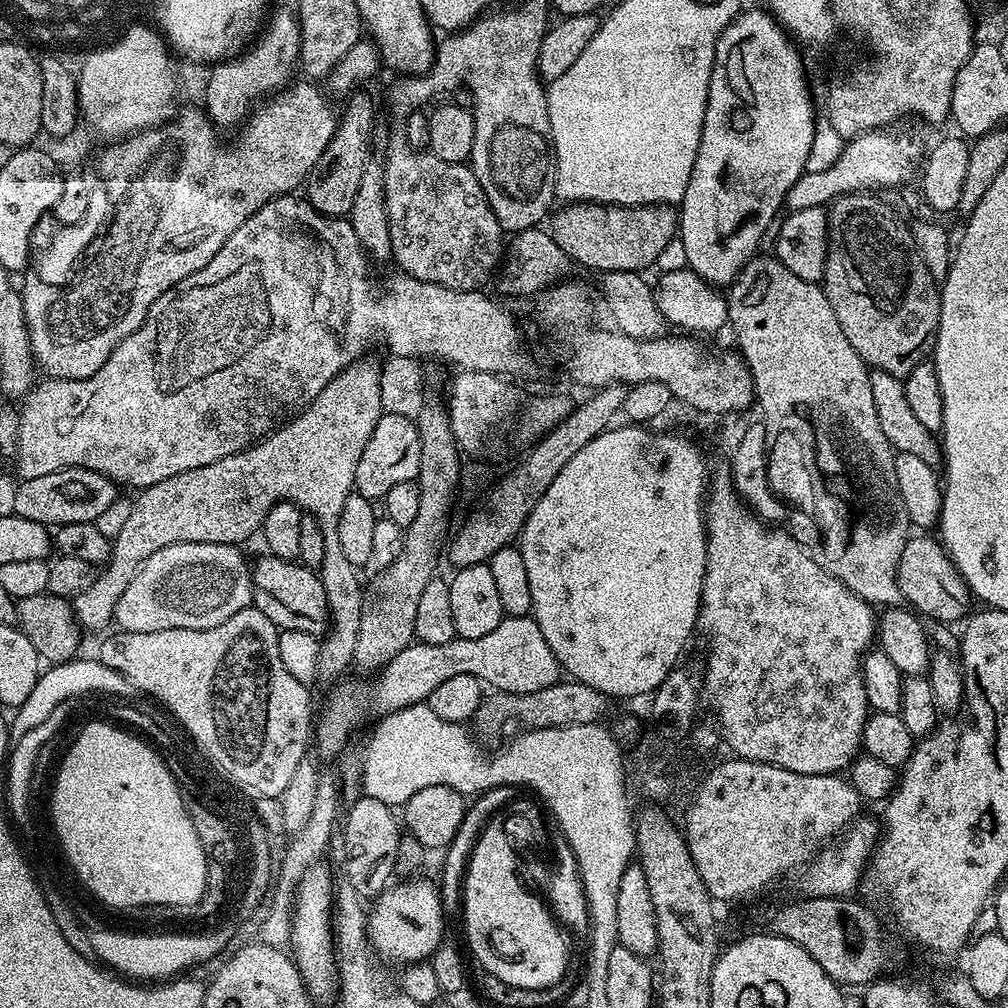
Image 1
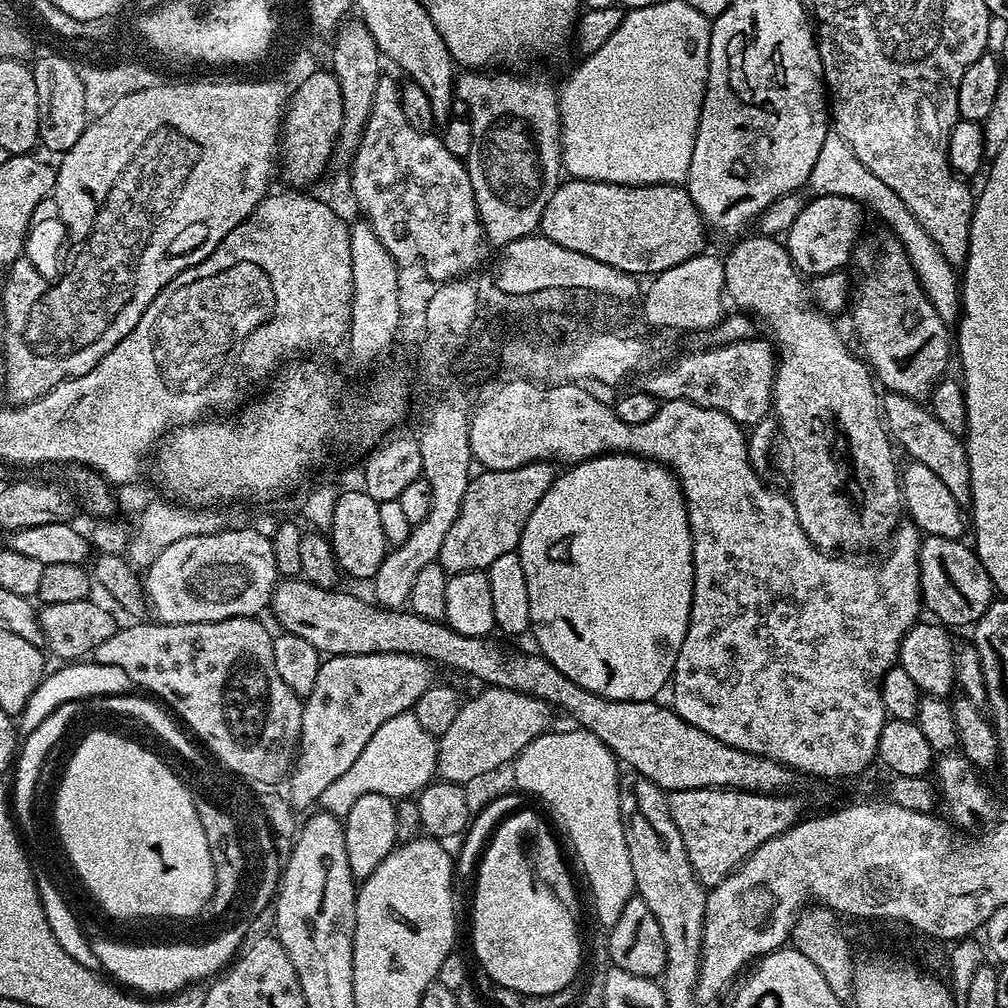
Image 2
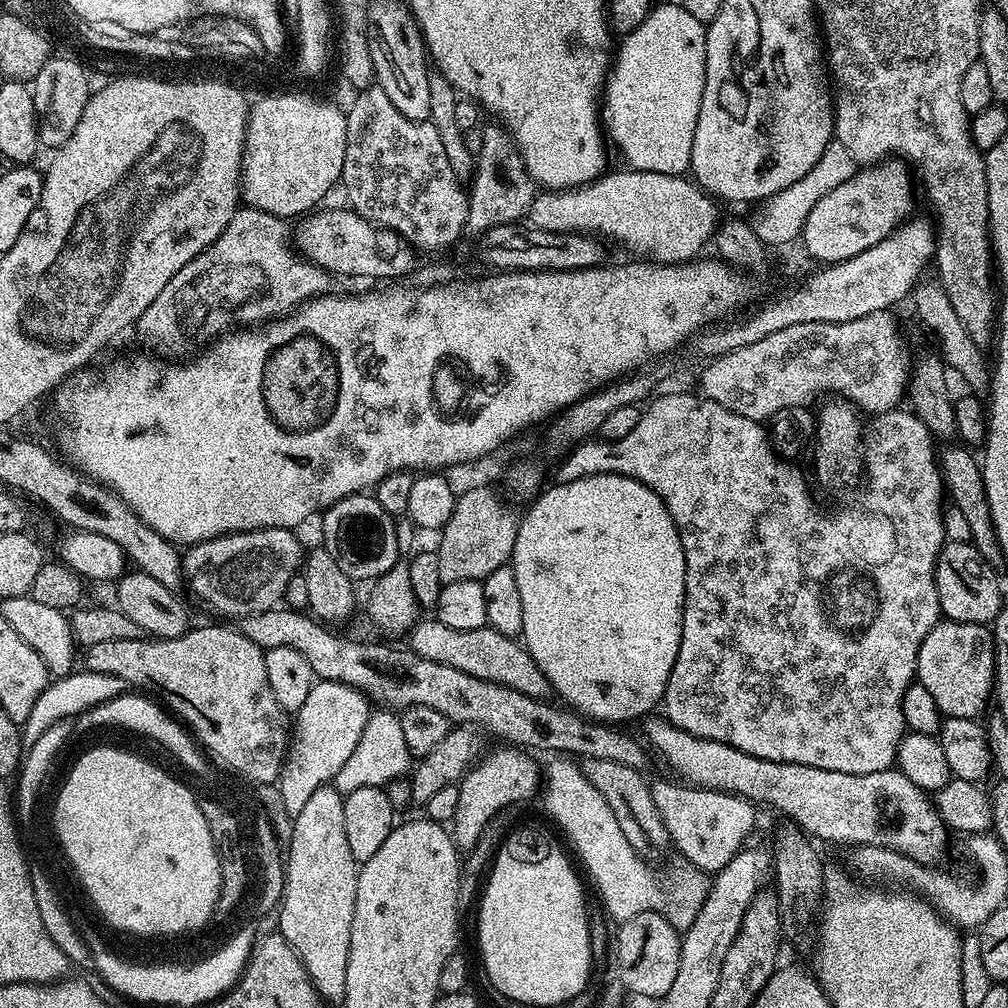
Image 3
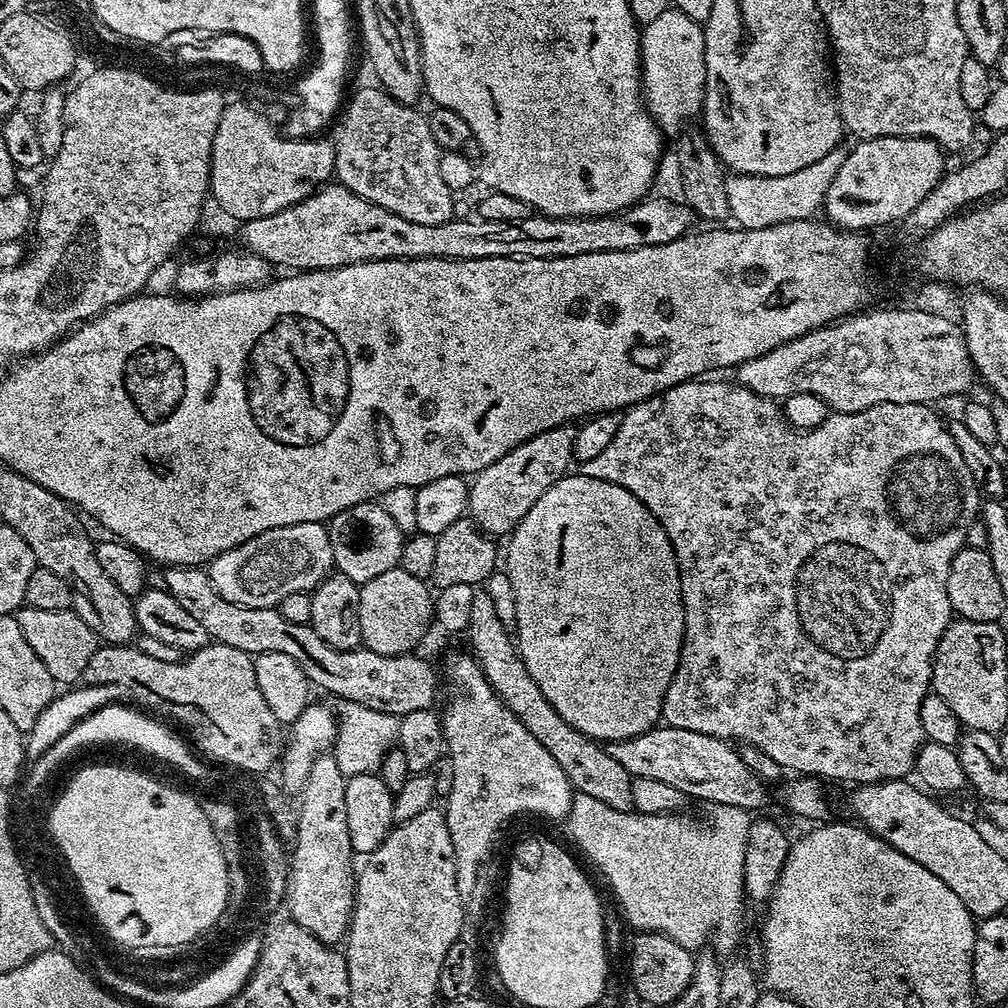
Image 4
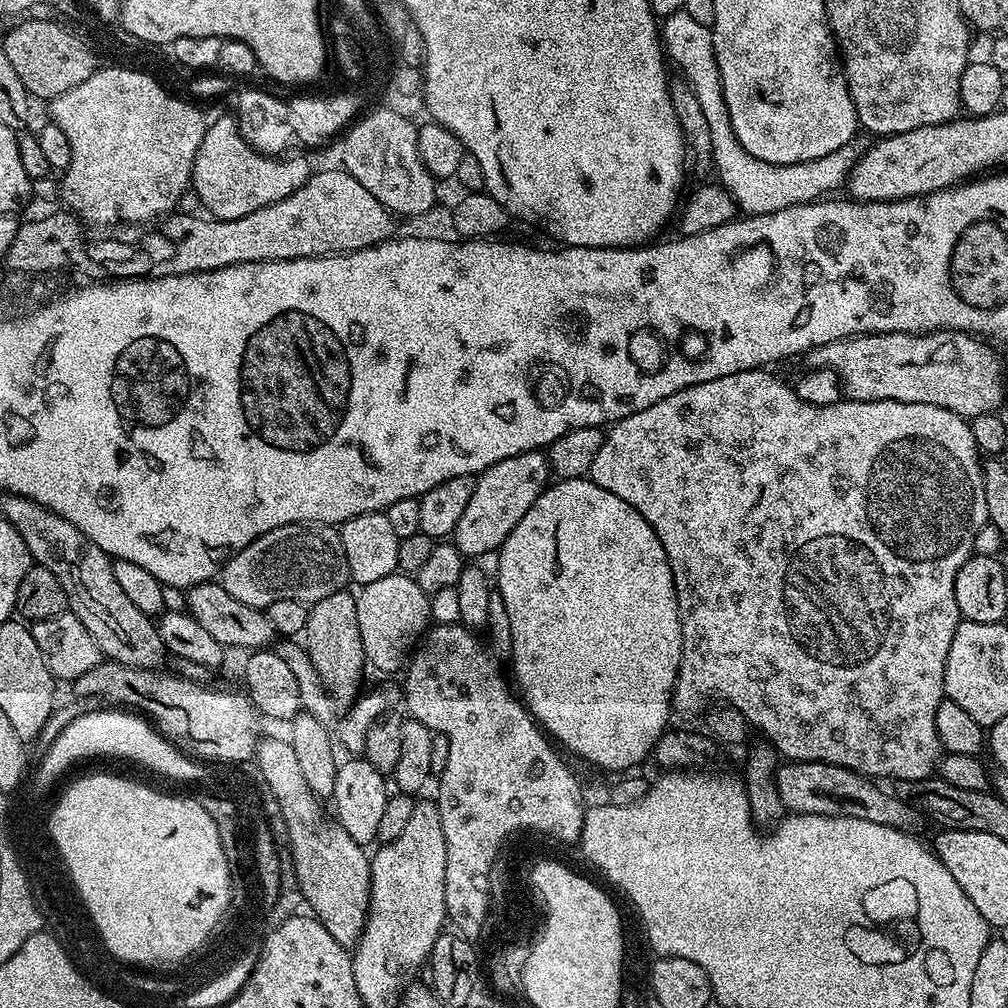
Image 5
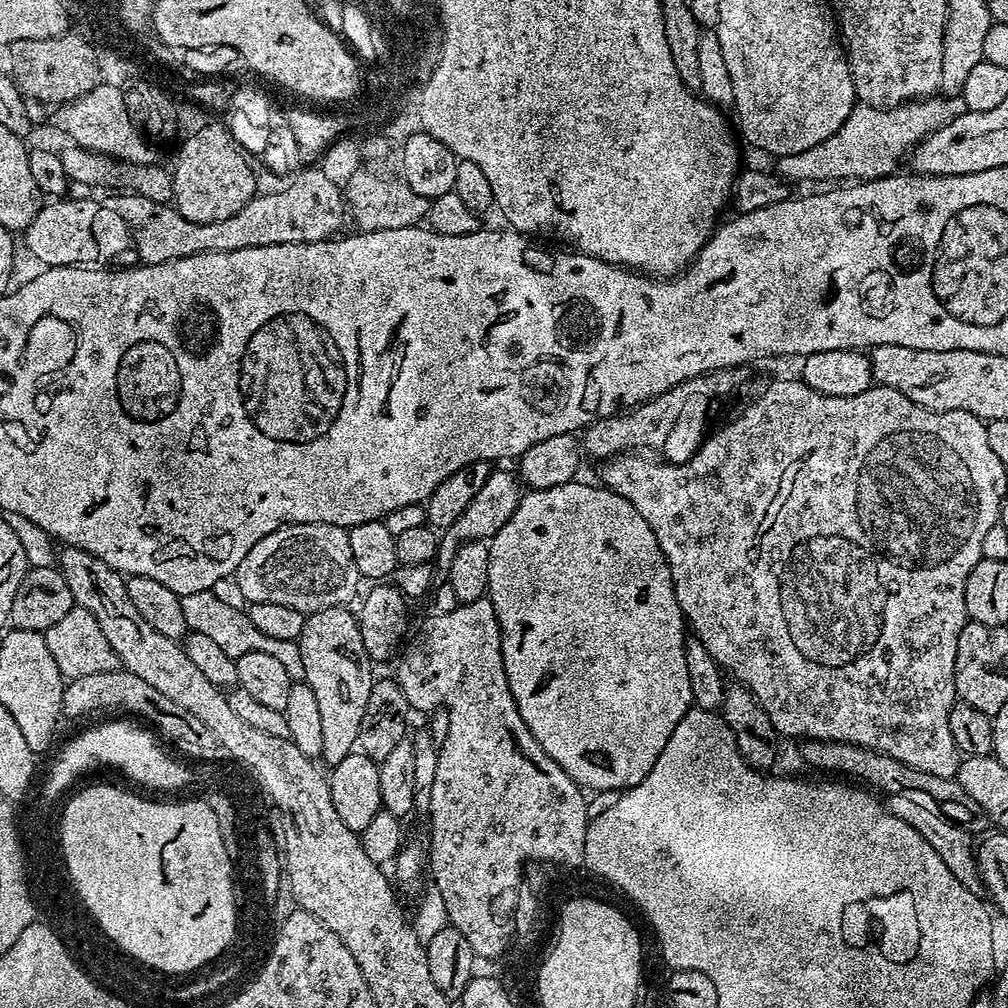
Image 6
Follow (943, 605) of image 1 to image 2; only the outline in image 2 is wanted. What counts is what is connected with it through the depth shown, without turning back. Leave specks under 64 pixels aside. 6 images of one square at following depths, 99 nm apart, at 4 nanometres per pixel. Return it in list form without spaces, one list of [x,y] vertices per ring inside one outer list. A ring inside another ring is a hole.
[[[924,536],[920,541],[920,553],[918,554],[918,566],[920,567],[920,599],[923,607],[933,612],[935,619],[949,629],[974,626],[986,614],[986,610],[994,599],[994,589],[990,574],[982,566],[982,562],[976,557],[971,547],[964,545],[963,539],[938,538],[937,536]]]

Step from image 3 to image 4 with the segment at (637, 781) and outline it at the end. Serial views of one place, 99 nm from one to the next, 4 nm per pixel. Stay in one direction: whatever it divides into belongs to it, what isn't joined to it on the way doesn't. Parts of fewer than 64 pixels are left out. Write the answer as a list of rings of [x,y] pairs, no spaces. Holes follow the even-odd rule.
[[[487,590],[474,592],[466,639],[472,647],[468,647],[471,655],[484,671],[485,678],[489,680],[498,698],[516,715],[518,722],[522,722],[522,726],[526,726],[526,730],[530,730],[530,734],[534,734],[534,738],[538,738],[538,742],[542,742],[542,746],[550,750],[554,762],[562,766],[562,774],[566,774],[573,789],[579,795],[598,798],[598,802],[606,802],[608,808],[619,812],[629,811],[632,808],[634,777],[626,770],[622,770],[621,764],[614,762],[614,758],[610,758],[607,747],[574,730],[574,726],[570,726],[561,718],[554,710],[554,706],[550,706],[546,694],[538,690],[538,682],[530,678],[530,670],[526,670],[509,628],[502,626],[498,610],[494,610],[494,598],[490,598]]]

